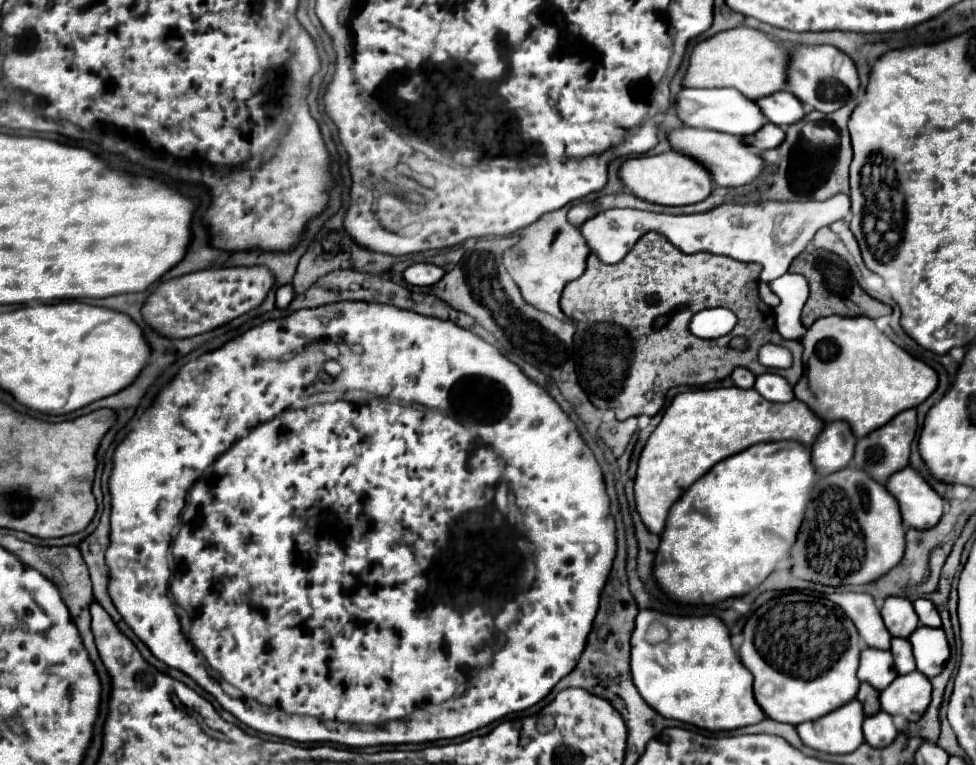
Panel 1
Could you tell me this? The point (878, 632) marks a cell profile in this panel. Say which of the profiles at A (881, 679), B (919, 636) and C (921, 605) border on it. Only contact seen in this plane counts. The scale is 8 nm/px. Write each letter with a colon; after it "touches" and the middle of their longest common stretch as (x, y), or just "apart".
A: touches (877, 648)
B: apart
C: apart

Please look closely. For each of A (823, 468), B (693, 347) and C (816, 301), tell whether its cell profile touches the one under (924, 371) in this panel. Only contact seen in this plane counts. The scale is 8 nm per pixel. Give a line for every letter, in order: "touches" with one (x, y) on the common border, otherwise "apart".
A: touches (847, 423)
B: touches (801, 361)
C: touches (842, 316)

